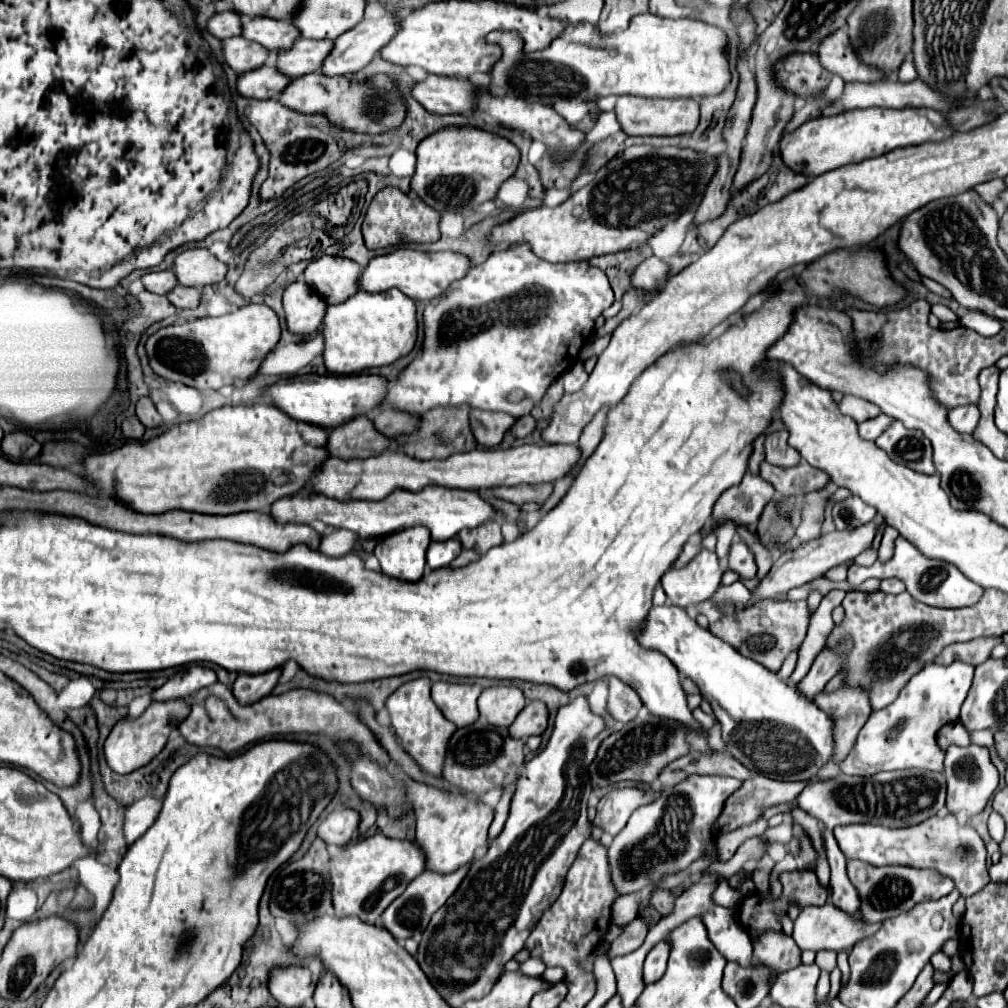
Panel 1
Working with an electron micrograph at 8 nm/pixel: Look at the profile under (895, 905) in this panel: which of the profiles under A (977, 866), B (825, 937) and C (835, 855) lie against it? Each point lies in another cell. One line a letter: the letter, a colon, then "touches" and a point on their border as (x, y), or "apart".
A: touches (906, 865)
B: touches (866, 922)
C: touches (853, 885)

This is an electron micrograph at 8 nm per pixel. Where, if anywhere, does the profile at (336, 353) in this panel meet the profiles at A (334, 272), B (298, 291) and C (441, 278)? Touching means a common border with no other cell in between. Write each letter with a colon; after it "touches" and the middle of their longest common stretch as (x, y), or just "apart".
A: touches (344, 300)
B: touches (322, 318)
C: touches (389, 289)

